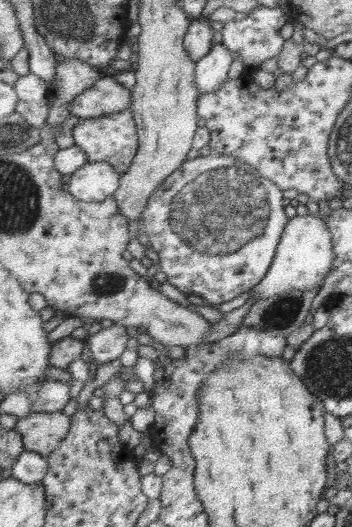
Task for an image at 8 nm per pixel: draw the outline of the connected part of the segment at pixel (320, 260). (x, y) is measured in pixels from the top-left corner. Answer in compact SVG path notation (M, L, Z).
M296 215L291 217L283 229L281 241L277 245L275 258L269 266L265 277L251 290L252 297L257 300L289 290L315 290L317 293L324 283L327 273L331 271L335 261L332 238L323 220L313 215Z

